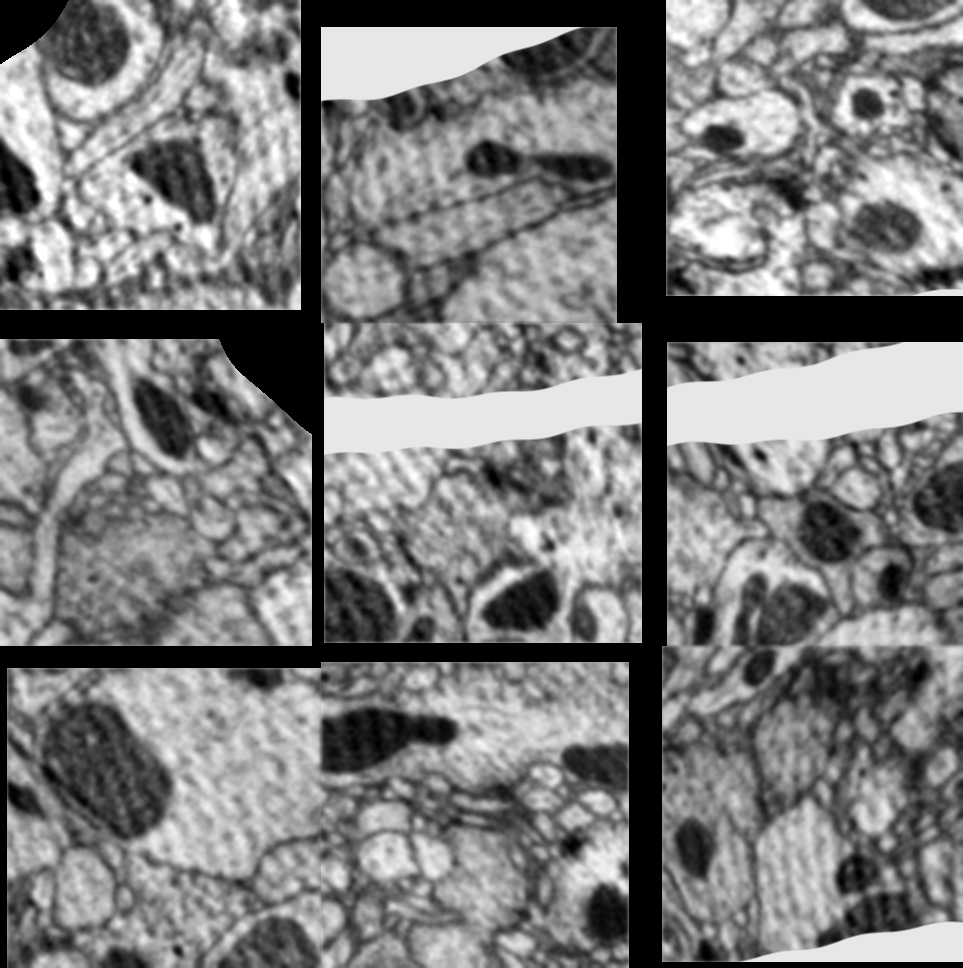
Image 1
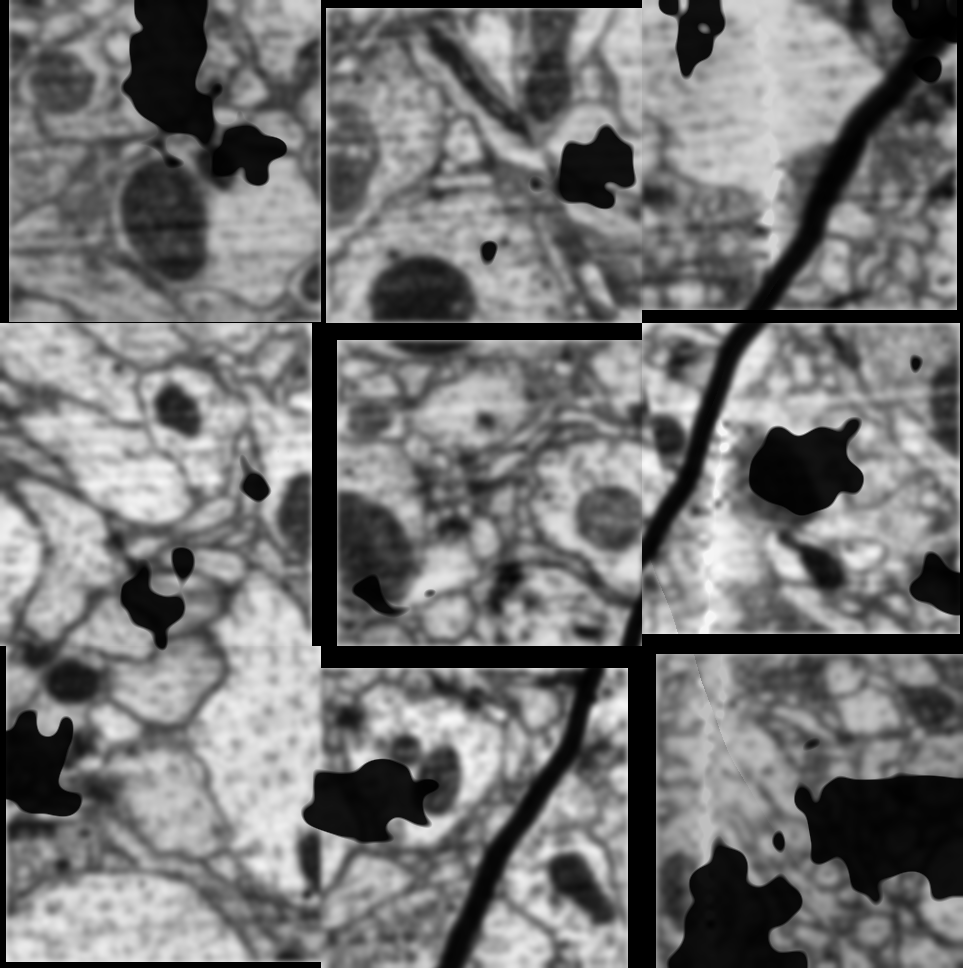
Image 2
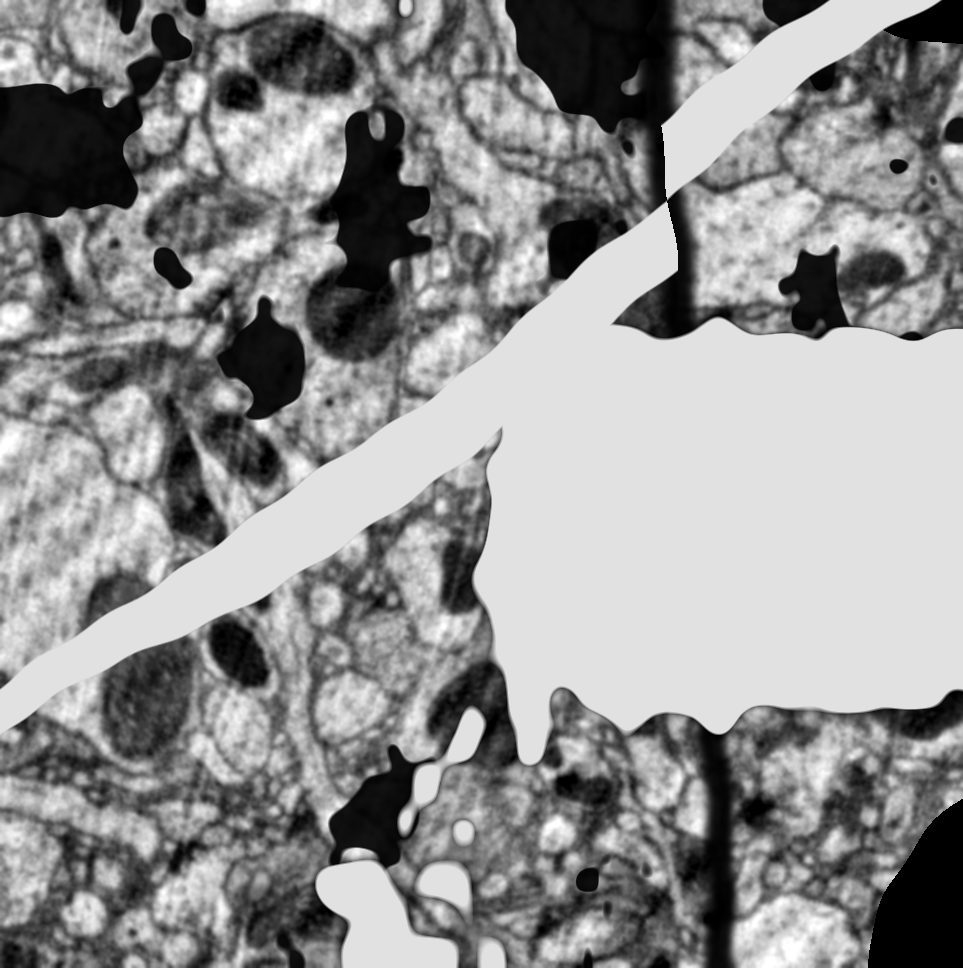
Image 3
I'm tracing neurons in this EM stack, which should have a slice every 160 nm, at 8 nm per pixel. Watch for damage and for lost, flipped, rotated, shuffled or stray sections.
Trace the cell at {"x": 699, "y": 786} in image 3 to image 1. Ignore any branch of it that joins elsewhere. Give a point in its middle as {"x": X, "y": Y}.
{"x": 383, "y": 857}

